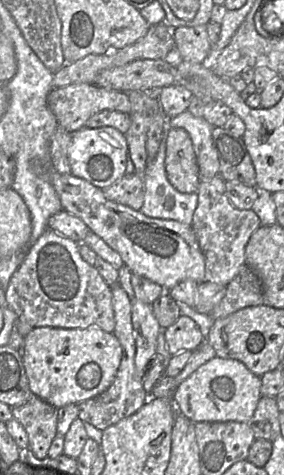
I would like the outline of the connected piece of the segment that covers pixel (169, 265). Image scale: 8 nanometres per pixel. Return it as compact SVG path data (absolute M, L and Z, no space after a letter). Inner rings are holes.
M53 171L51 184L62 210L80 218L92 233L118 252L133 274L147 278L165 290L186 280L205 282L205 257L191 226L175 220L150 218L141 211L110 201L100 188L72 174Z

